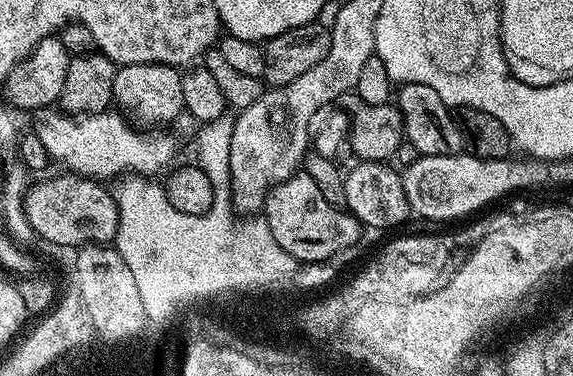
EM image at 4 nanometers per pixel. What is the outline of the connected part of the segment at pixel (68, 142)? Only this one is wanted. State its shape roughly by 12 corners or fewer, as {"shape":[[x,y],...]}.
{"shape":[[107,109],[33,116],[55,164],[87,179],[161,176],[173,137]]}

